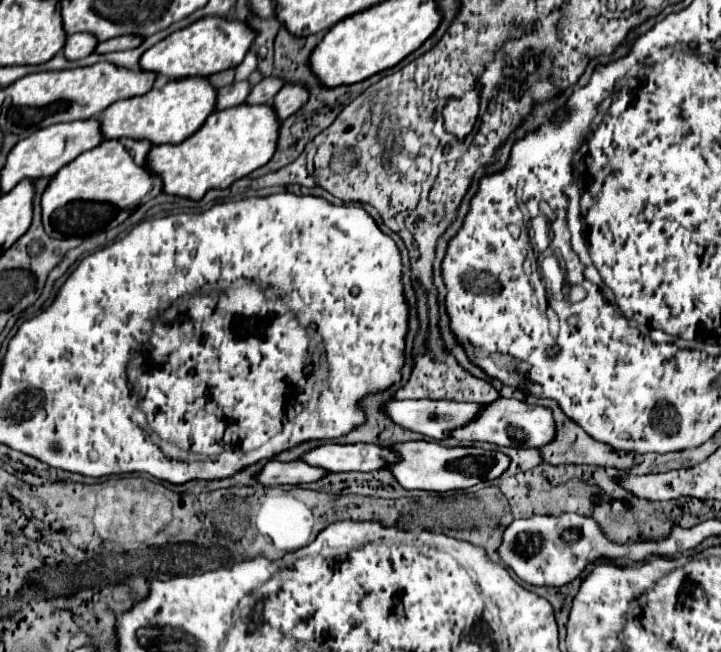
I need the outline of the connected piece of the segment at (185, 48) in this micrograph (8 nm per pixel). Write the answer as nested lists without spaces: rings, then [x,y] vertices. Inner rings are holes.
[[[203,17],[193,25],[179,29],[147,49],[141,59],[139,67],[143,71],[153,71],[157,75],[165,75],[169,79],[183,79],[183,77],[209,77],[213,73],[237,67],[245,53],[253,43],[253,33],[249,33],[247,25],[241,21],[229,21],[221,17]]]

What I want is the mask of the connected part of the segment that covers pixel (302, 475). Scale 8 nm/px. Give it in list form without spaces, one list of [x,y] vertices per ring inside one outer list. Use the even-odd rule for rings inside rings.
[[[269,461],[263,471],[257,475],[257,483],[271,487],[271,485],[299,485],[299,483],[313,483],[327,475],[329,471],[323,467],[313,467],[305,461],[295,463],[281,463]]]

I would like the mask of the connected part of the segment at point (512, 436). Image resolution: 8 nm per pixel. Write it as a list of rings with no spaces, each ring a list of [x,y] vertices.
[[[499,397],[497,401],[489,403],[487,409],[481,411],[477,421],[465,425],[465,429],[457,429],[457,433],[449,433],[455,439],[465,441],[487,441],[499,447],[543,447],[553,441],[555,437],[555,421],[551,409],[529,405],[517,399]]]

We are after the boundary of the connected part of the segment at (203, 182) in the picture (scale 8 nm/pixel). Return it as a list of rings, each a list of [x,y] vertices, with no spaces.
[[[237,105],[237,107],[231,107],[231,109],[223,109],[221,113],[211,113],[207,117],[207,121],[201,125],[201,129],[197,129],[197,133],[193,133],[193,137],[187,137],[181,145],[155,145],[149,149],[149,155],[145,157],[145,167],[149,169],[149,173],[155,173],[163,179],[163,193],[167,195],[177,195],[177,197],[185,197],[185,199],[193,199],[193,201],[199,201],[209,189],[227,189],[233,181],[241,179],[241,177],[247,177],[249,171],[253,169],[259,169],[261,165],[265,165],[269,161],[269,157],[273,157],[273,149],[277,147],[277,117],[273,117],[273,109],[269,105]]]

